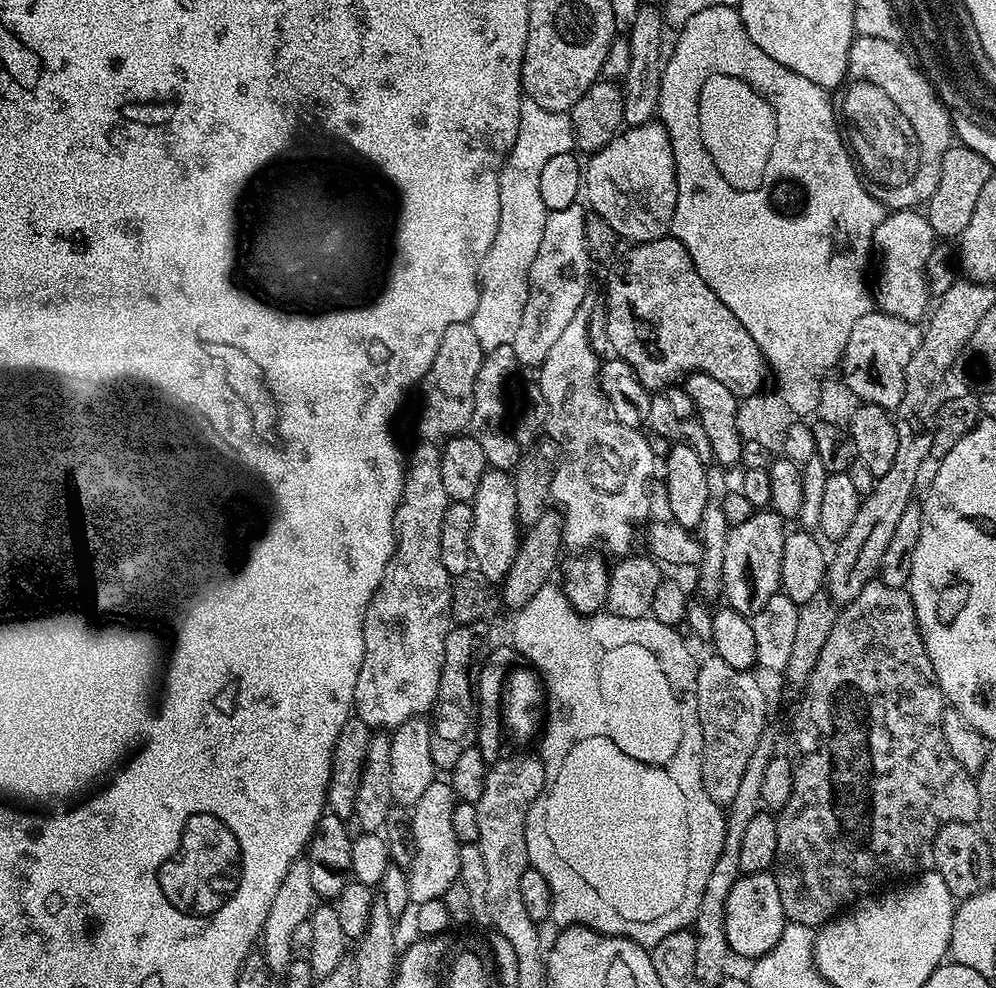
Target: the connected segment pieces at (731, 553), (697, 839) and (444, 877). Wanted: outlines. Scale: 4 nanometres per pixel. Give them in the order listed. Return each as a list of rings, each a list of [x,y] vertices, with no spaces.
[[[771,510],[753,511],[752,516],[746,518],[746,522],[729,527],[722,569],[724,584],[722,596],[727,607],[751,618],[758,610],[762,610],[762,606],[766,606],[766,602],[770,602],[770,598],[774,598],[776,592],[780,591],[782,546],[785,535],[785,521]]]
[[[552,582],[546,583],[538,590],[534,598],[526,602],[515,613],[514,618],[516,618],[516,621],[512,624],[512,637],[510,637],[512,647],[520,653],[521,657],[526,658],[527,663],[539,673],[547,689],[546,727],[543,729],[542,735],[538,740],[538,743],[540,742],[538,755],[540,761],[544,764],[544,791],[540,793],[539,799],[532,804],[526,814],[526,850],[528,851],[528,862],[531,868],[538,870],[538,874],[542,874],[542,878],[546,878],[546,882],[550,886],[550,894],[552,895],[551,923],[560,924],[559,927],[561,929],[573,926],[593,928],[595,932],[601,932],[607,936],[624,936],[636,944],[651,946],[662,942],[662,938],[666,938],[666,934],[674,934],[678,930],[688,928],[695,921],[698,914],[698,904],[702,902],[702,892],[706,890],[706,878],[710,878],[710,870],[714,870],[714,862],[718,862],[718,854],[722,854],[726,830],[728,829],[725,809],[721,805],[716,804],[714,798],[710,798],[710,794],[706,794],[706,786],[702,782],[702,750],[704,749],[704,743],[702,742],[702,730],[700,729],[700,719],[698,718],[698,698],[696,697],[696,669],[698,664],[697,661],[692,661],[691,650],[684,645],[683,638],[676,633],[679,631],[673,625],[663,624],[648,616],[643,616],[637,620],[634,618],[618,618],[607,610],[597,612],[595,616],[583,616],[574,611],[570,606],[563,587],[556,585],[555,588],[554,585],[555,583]]]
[[[437,778],[426,786],[422,798],[411,805],[414,862],[406,869],[408,896],[413,905],[444,897],[446,890],[460,879],[460,845],[454,834],[454,806],[458,803],[456,792],[447,779]]]

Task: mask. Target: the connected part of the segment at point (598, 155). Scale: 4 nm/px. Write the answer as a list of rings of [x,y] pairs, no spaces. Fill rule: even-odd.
[[[649,122],[625,127],[617,132],[609,144],[602,146],[602,150],[591,153],[587,160],[582,168],[582,192],[586,197],[587,207],[595,215],[606,218],[606,222],[610,222],[610,226],[616,231],[617,237],[624,239],[625,236],[632,240],[628,242],[643,242],[669,235],[676,205],[676,167],[670,138],[663,124]]]

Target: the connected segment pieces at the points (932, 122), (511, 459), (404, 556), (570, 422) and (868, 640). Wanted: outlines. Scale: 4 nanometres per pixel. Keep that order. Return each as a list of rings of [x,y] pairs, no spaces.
[[[861,34],[857,35],[850,46],[850,58],[848,59],[848,68],[854,68],[854,70],[848,70],[848,74],[856,74],[858,76],[858,72],[862,72],[862,76],[864,76],[864,70],[868,72],[868,68],[872,68],[872,66],[884,66],[882,78],[878,74],[880,70],[870,70],[870,74],[866,74],[866,76],[870,76],[870,78],[874,78],[878,82],[892,82],[888,92],[894,92],[894,100],[900,102],[902,110],[912,120],[912,124],[916,126],[916,132],[918,132],[918,138],[920,138],[920,146],[922,146],[918,180],[914,180],[912,186],[908,186],[908,188],[894,190],[892,196],[890,196],[890,202],[883,204],[885,209],[888,210],[899,210],[902,208],[916,210],[921,206],[927,205],[928,200],[938,186],[938,174],[942,170],[942,154],[946,154],[946,150],[953,147],[954,133],[950,112],[936,95],[931,81],[917,67],[913,57],[911,55],[908,57],[896,43],[895,39],[886,39],[884,37],[870,38]]]
[[[510,344],[485,351],[484,361],[474,382],[474,410],[472,411],[471,435],[482,446],[489,468],[501,468],[511,473],[520,460],[522,446],[511,431],[504,429],[504,415],[508,408],[504,405],[504,391],[508,388],[508,379],[518,371],[516,355]]]
[[[420,442],[413,452],[409,451],[406,456],[406,471],[404,474],[404,489],[400,495],[400,504],[396,507],[396,545],[392,547],[392,557],[384,571],[382,582],[370,602],[370,606],[364,615],[364,657],[362,666],[358,670],[358,682],[354,686],[354,705],[355,715],[362,718],[368,727],[373,730],[391,730],[402,726],[412,716],[424,716],[436,703],[438,694],[438,682],[442,674],[442,658],[446,650],[446,634],[449,628],[453,627],[452,611],[450,610],[450,600],[452,598],[453,577],[449,576],[446,566],[442,566],[442,546],[438,542],[438,537],[442,535],[442,514],[446,514],[449,506],[449,498],[446,489],[442,487],[442,454],[441,445],[436,442]]]
[[[583,306],[578,310],[574,310],[574,318],[570,318],[565,328],[562,329],[562,335],[558,337],[558,342],[554,342],[554,347],[550,349],[550,354],[546,354],[546,358],[540,363],[538,369],[538,383],[542,390],[543,396],[546,398],[546,414],[548,415],[548,426],[546,429],[547,435],[560,448],[560,463],[556,465],[556,473],[552,479],[552,494],[550,497],[551,503],[559,509],[564,519],[564,535],[563,547],[568,550],[588,550],[591,544],[605,544],[610,551],[613,552],[613,557],[623,558],[633,551],[632,535],[636,532],[636,527],[643,525],[648,518],[648,494],[654,483],[652,475],[658,470],[658,459],[654,452],[650,450],[650,442],[648,436],[641,429],[631,428],[630,426],[622,426],[622,422],[618,422],[618,418],[612,416],[612,411],[608,408],[606,398],[600,389],[600,366],[602,363],[601,357],[590,346],[590,338],[588,337],[588,323],[590,322],[591,307]]]
[[[877,578],[862,586],[858,598],[839,609],[834,630],[830,630],[830,638],[826,638],[822,654],[818,654],[818,662],[802,695],[804,697],[801,698],[800,705],[796,708],[796,717],[792,720],[792,748],[796,751],[796,756],[791,757],[794,790],[790,790],[790,802],[786,802],[786,806],[779,809],[776,816],[778,854],[774,875],[778,882],[778,894],[782,898],[785,921],[801,923],[816,930],[827,924],[841,910],[883,889],[887,885],[884,884],[887,880],[900,882],[929,871],[934,865],[934,838],[938,830],[942,830],[942,826],[950,822],[976,824],[980,819],[980,795],[973,773],[962,770],[962,766],[954,762],[954,754],[950,754],[946,738],[942,738],[942,718],[946,711],[944,691],[940,688],[938,678],[934,674],[934,666],[924,649],[920,627],[916,625],[914,602],[907,587],[886,586]]]

